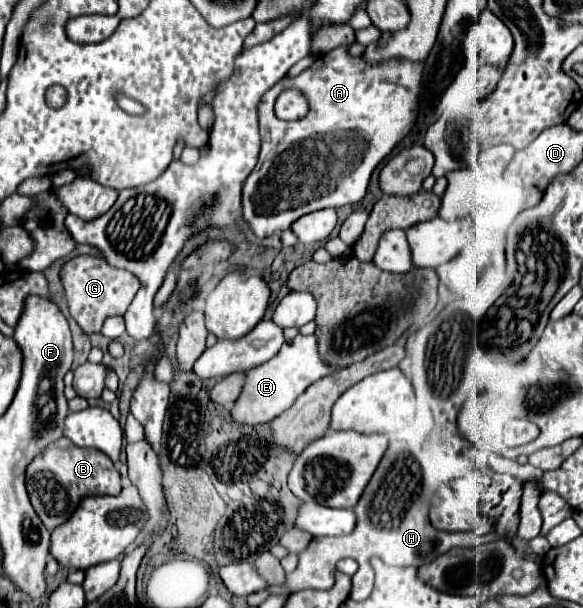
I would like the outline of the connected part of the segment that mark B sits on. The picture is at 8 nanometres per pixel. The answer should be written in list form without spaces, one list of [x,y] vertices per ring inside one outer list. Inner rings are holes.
[[[60,438],[46,446],[30,464],[28,468],[28,494],[32,506],[36,508],[38,516],[42,518],[44,526],[52,532],[56,526],[64,524],[72,512],[76,510],[78,502],[86,496],[116,496],[120,492],[120,474],[114,468],[112,460],[94,450],[94,448],[80,448],[74,446],[68,438]]]

